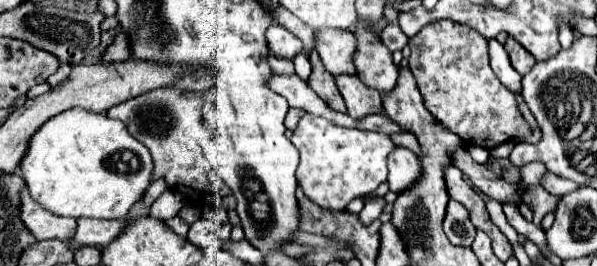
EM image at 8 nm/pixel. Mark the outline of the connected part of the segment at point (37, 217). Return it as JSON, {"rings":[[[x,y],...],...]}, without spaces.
{"rings":[[[21,191],[21,219],[29,227],[29,231],[37,237],[37,241],[43,239],[59,239],[69,243],[75,235],[77,221],[69,217],[57,217],[43,209],[29,191]]]}

